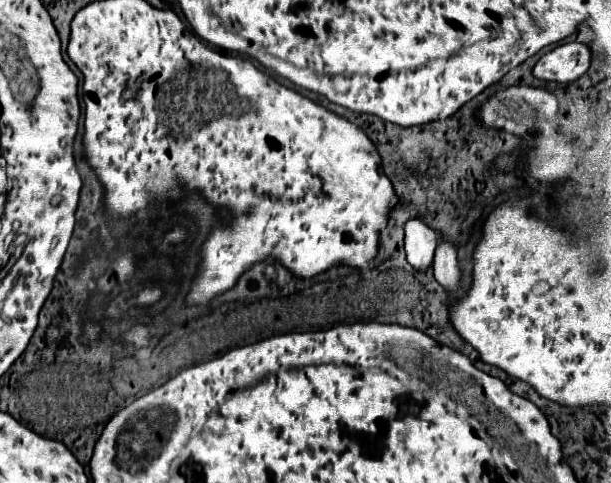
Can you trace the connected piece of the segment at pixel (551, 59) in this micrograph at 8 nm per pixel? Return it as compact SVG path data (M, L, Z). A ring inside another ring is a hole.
M565 43L557 45L553 51L545 53L535 69L533 75L545 81L559 81L569 83L579 79L591 65L591 49L585 43Z

